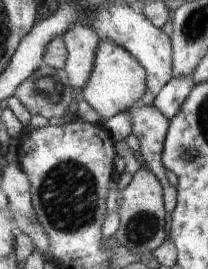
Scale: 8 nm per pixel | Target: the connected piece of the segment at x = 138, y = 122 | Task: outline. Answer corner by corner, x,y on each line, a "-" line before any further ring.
142,99
126,112
132,118
132,133
139,142
140,154
148,168
158,179
162,187
162,201
166,211
166,230
171,226
171,214
177,205
177,190
170,185
166,177
166,169
161,161
163,142
165,141
170,121
154,105
144,106

